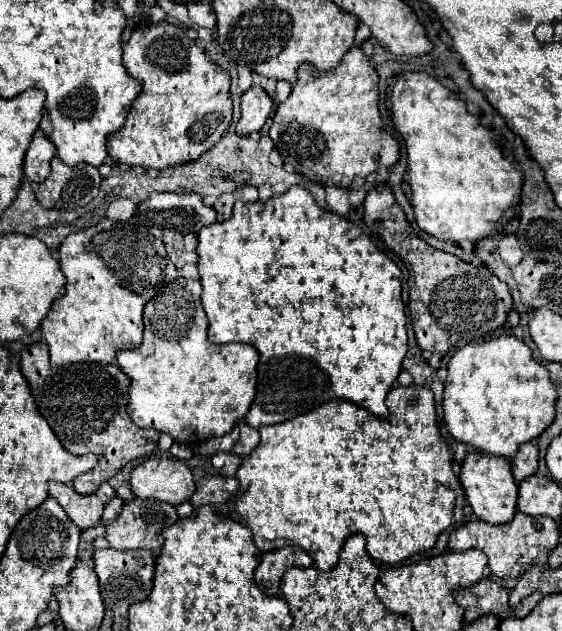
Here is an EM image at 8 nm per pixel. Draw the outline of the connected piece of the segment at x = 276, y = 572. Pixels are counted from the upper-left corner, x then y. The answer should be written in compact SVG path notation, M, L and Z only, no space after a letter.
M298 546L264 552L262 562L254 572L258 588L268 596L278 596L278 584L290 566L312 566L312 558Z

